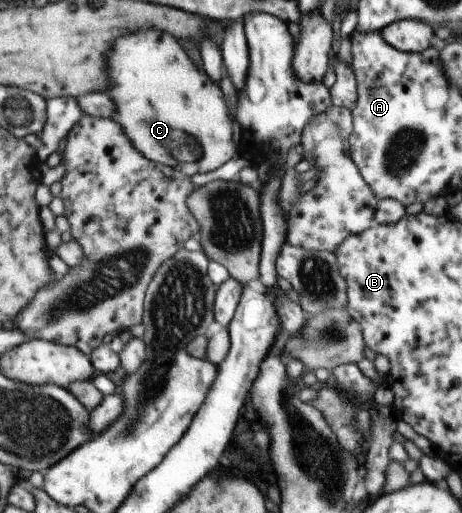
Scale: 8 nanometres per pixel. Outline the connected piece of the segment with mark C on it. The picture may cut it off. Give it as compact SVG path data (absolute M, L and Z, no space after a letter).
M146 29L128 37L122 37L110 53L110 95L118 103L117 114L113 117L119 121L131 137L134 145L150 160L170 165L178 172L184 169L183 176L193 173L214 171L234 155L238 145L233 141L233 120L224 105L220 89L208 81L208 77L192 65L182 47L166 33Z

